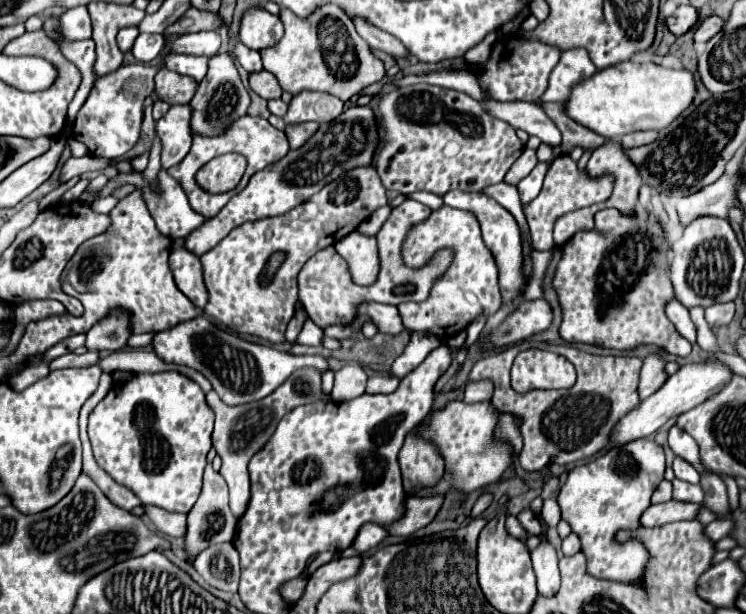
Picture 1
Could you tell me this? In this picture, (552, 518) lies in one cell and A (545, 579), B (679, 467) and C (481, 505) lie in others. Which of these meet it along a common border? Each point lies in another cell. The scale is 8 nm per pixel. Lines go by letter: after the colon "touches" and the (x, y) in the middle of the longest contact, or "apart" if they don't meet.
A: touches (553, 547)
B: apart
C: apart

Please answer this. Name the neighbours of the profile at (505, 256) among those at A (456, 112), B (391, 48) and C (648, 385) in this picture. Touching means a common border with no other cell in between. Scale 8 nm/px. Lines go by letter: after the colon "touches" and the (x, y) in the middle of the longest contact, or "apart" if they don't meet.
A: touches (463, 190)
B: apart
C: apart

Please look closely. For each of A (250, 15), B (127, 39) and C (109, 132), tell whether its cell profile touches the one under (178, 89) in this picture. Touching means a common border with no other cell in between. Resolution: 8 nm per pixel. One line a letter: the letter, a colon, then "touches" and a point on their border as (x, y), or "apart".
A: apart
B: apart
C: touches (154, 78)

